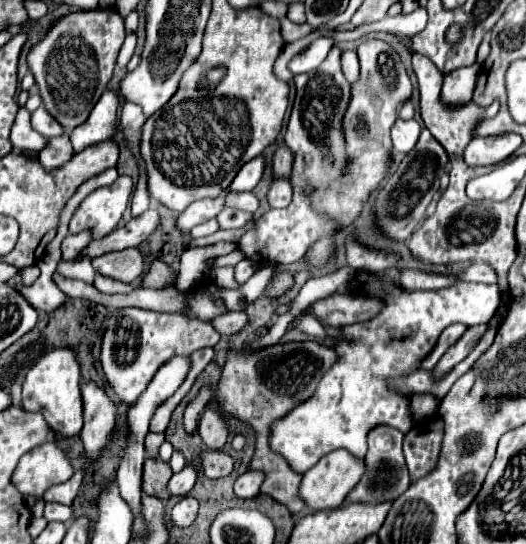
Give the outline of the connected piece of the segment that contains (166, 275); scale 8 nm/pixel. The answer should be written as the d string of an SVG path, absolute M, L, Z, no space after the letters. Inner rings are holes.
M153 259L147 273L143 275L143 281L141 281L141 287L155 287L155 289L161 289L161 287L167 287L167 285L175 285L177 283L177 271L171 269L169 265L165 265L163 261L159 259Z

